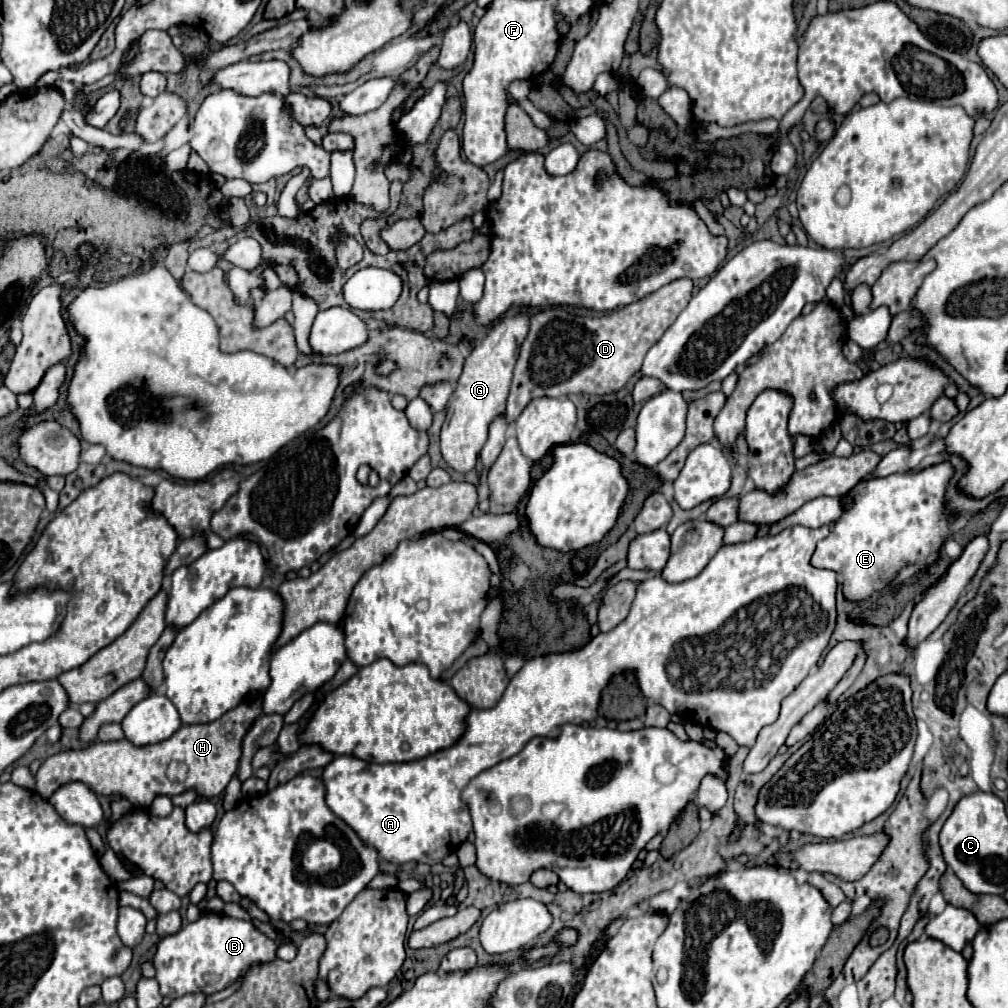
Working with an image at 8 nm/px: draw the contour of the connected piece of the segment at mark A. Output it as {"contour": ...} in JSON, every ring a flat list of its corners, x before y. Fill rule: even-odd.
{"contour":[[796,525,774,537,764,535,748,543,724,545,698,577,684,583,672,585,658,575,642,581,628,617,618,627,610,633,598,633,578,651,560,655,550,653,526,661,526,665,510,679,496,707,472,709,468,713,464,719,466,729,452,747,440,749,426,759,386,765,346,755,334,757,322,771,328,807,348,823,362,841,372,845,380,859,390,863,442,863,442,859,450,855,450,847,454,853,472,831,468,807,460,799,468,781,516,755,536,735,556,737,564,723,580,725,596,719,600,691,612,675,628,669,636,671,642,693,654,703,686,721,726,731,738,745,750,749,756,743,760,729,778,719,782,699,788,697,820,661,822,651,828,647,836,629,838,573,818,569,810,563,816,543,830,533,830,527,832,525,810,529]]}

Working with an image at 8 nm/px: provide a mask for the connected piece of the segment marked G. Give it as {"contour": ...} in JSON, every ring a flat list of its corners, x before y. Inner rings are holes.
{"contour":[[520,313,514,317,504,317,488,329,486,337,476,343,472,353,464,361,464,371,458,379,458,387,448,403,446,421,440,433,440,451,448,467,458,473,468,473,476,467,478,455,486,443,490,423,504,413,506,397,512,381,512,369,518,357,518,339,528,335,528,315]]}

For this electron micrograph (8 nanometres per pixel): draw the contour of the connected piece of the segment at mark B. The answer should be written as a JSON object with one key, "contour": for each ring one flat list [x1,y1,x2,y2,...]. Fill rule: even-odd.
{"contour":[[222,913,200,915,198,921,184,925,178,933,164,937,154,953,156,981,160,993,170,999,188,993,214,995,224,991,238,979,244,979,254,963,270,963,276,959,278,943,254,927,252,921,234,919]]}

